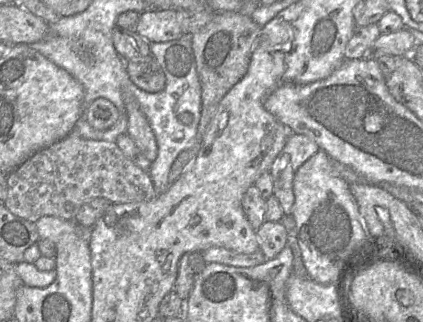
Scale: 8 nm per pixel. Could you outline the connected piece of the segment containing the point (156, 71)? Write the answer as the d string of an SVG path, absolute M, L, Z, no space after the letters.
M152 53L144 60L126 61L126 69L133 83L146 92L156 93L165 88L165 74Z

